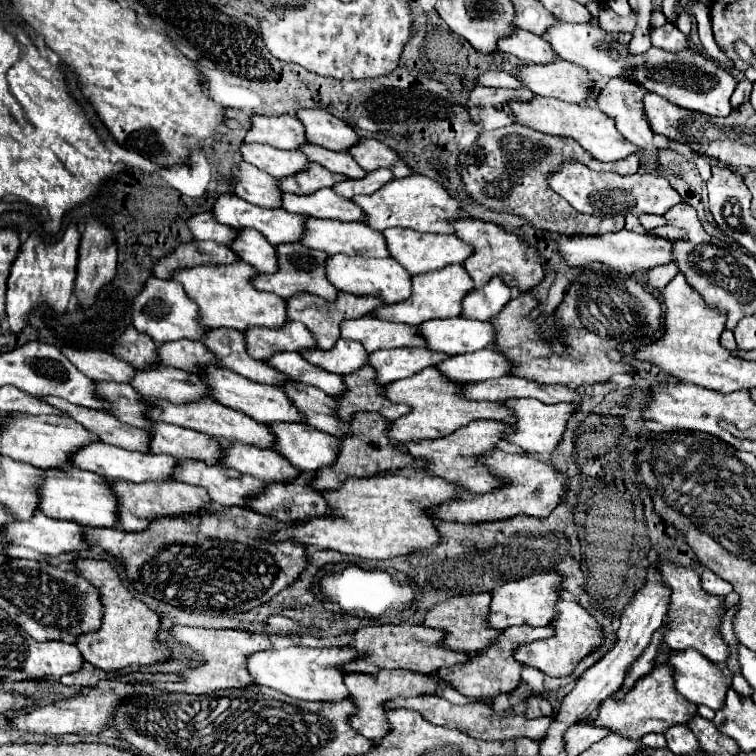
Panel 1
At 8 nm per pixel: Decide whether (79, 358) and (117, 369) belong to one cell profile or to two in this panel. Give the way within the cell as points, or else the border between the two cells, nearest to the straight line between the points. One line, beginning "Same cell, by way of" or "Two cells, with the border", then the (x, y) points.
Same cell, by way of (98, 364)

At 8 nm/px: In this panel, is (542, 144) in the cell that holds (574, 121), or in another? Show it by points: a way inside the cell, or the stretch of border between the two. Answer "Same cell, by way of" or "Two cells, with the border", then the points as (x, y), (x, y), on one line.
Two cells, with the border (513, 123), (529, 127), (531, 130), (539, 131), (540, 133), (573, 139), (594, 159), (601, 162), (619, 161), (628, 157), (628, 155), (638, 153)

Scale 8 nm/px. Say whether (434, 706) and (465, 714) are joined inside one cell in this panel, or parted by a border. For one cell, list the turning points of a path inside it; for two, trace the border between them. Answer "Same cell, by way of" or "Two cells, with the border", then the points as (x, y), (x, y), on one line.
Same cell, by way of (450, 715)

